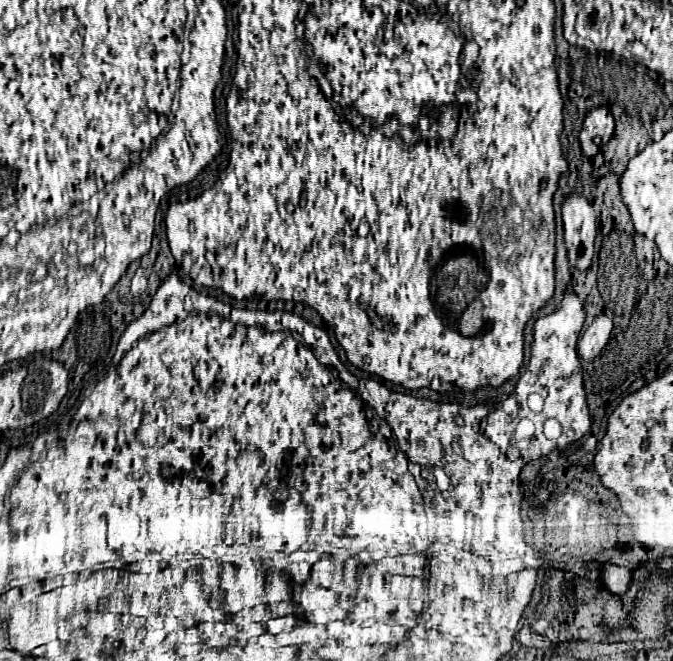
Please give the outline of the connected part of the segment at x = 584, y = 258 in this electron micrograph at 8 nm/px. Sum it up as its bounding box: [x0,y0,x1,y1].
[562,193,596,269]

